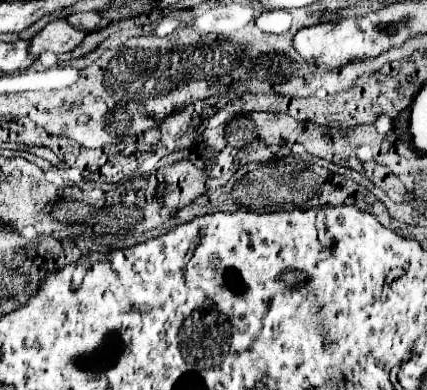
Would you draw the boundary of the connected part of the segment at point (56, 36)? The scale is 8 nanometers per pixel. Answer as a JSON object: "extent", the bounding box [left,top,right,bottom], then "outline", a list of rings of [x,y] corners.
{"extent":[27,18,85,58],"outline":[[[61,18],[61,20],[47,24],[41,32],[37,32],[29,40],[27,52],[33,58],[39,58],[47,50],[55,54],[65,54],[65,52],[71,52],[83,38],[85,38],[85,32],[75,30],[73,26],[65,22],[65,18]]]}

